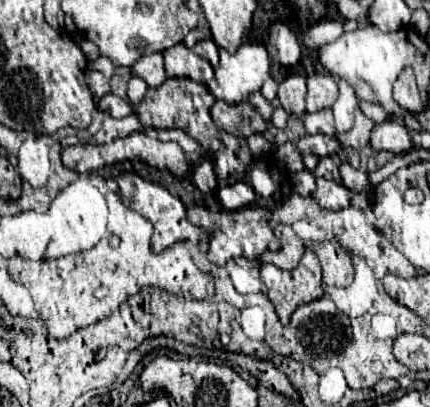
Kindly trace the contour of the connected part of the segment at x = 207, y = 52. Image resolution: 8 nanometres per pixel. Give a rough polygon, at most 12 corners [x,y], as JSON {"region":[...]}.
{"region":[[197,42],[194,52],[209,60],[219,64],[219,48],[215,42]]}

